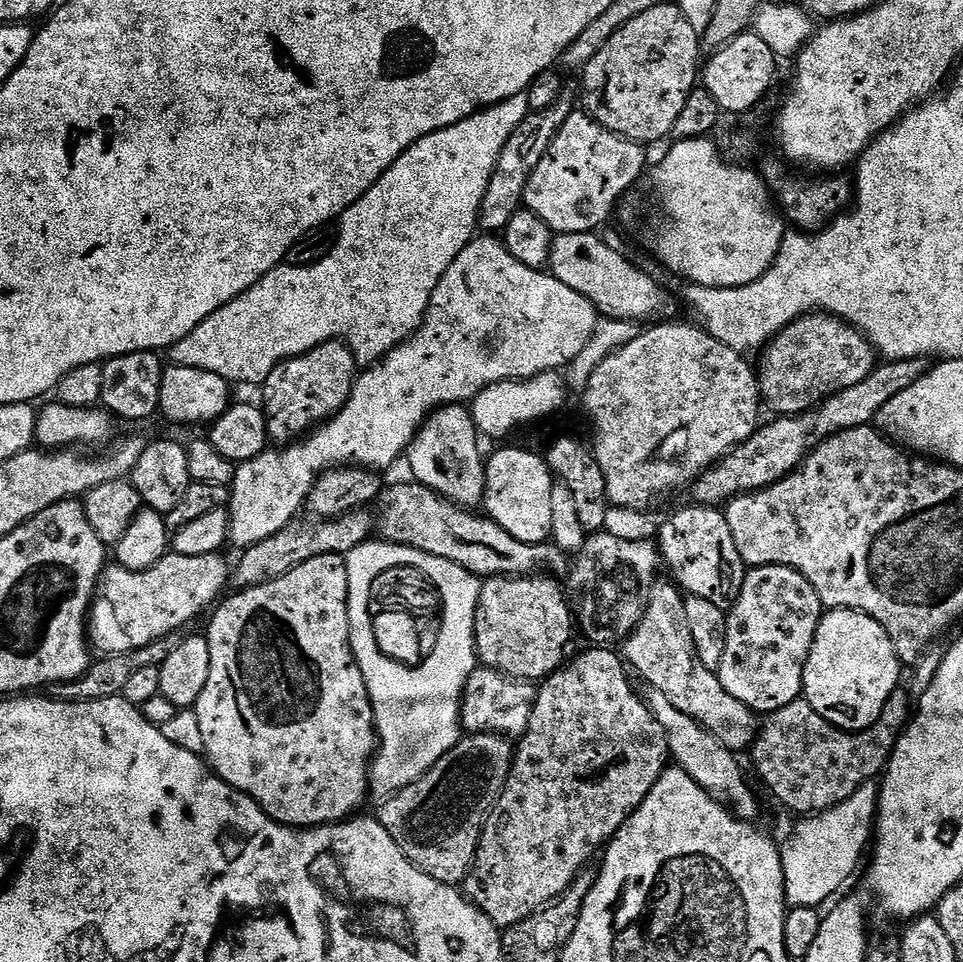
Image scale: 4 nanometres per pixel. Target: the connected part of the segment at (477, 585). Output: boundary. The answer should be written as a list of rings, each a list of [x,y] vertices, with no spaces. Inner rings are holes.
[[[365,542],[362,546],[358,546],[354,550],[350,550],[347,554],[348,562],[348,613],[350,614],[350,646],[354,650],[354,658],[358,662],[358,666],[362,670],[362,678],[366,678],[366,690],[370,694],[370,702],[372,703],[372,709],[374,710],[374,718],[376,719],[376,734],[378,737],[378,747],[370,761],[370,792],[373,797],[380,796],[379,798],[387,798],[392,795],[393,792],[401,792],[406,786],[410,786],[414,782],[418,782],[418,778],[422,778],[426,773],[436,765],[449,750],[456,745],[462,738],[462,725],[460,723],[460,699],[464,697],[464,687],[468,685],[468,679],[473,670],[478,666],[478,657],[476,655],[476,607],[478,606],[478,598],[480,597],[480,589],[482,587],[482,580],[479,576],[472,575],[471,572],[467,572],[462,566],[458,566],[454,562],[450,562],[446,558],[438,558],[434,554],[426,554],[422,550],[414,550],[410,546],[402,546],[401,544],[389,544],[387,542]],[[386,572],[392,572],[390,580],[392,580],[392,586],[394,590],[400,590],[400,588],[422,588],[422,592],[436,592],[438,596],[444,596],[444,608],[446,608],[446,626],[444,627],[444,637],[440,640],[440,648],[436,651],[436,656],[426,658],[425,660],[417,663],[415,666],[409,666],[407,664],[398,665],[397,663],[391,663],[389,660],[384,661],[380,657],[380,652],[376,652],[376,640],[372,640],[372,631],[368,629],[368,618],[362,618],[358,620],[358,600],[360,600],[360,590],[368,584],[368,590],[370,586],[374,588],[380,588],[380,584],[386,584],[390,580],[384,580],[386,578]]]

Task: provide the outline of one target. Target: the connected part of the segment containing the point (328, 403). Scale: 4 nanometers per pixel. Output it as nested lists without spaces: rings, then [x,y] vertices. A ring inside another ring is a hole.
[[[342,340],[319,344],[306,354],[281,362],[262,385],[262,407],[269,441],[276,443],[277,440],[277,445],[287,446],[299,441],[324,421],[331,420],[347,402],[357,375],[358,365],[354,354]]]

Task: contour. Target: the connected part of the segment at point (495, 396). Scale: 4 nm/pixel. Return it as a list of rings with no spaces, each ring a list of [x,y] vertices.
[[[559,371],[543,372],[529,380],[507,380],[494,386],[486,386],[486,390],[482,390],[482,394],[478,394],[470,402],[470,411],[476,431],[481,437],[493,436],[500,440],[527,424],[536,424],[539,420],[562,411],[568,395],[570,389]]]

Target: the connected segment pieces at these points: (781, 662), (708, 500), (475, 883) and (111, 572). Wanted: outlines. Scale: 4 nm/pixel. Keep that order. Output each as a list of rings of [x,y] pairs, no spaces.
[[[749,567],[745,571],[738,598],[726,612],[726,650],[722,653],[722,666],[718,673],[726,694],[738,698],[738,702],[757,714],[782,710],[782,706],[790,706],[790,702],[801,699],[804,694],[806,658],[810,658],[810,646],[814,646],[814,634],[825,611],[814,586],[810,586],[810,582],[806,582],[806,578],[802,578],[802,574],[798,574],[793,568]]]
[[[925,357],[909,360],[890,360],[877,363],[862,382],[854,386],[846,386],[846,390],[838,390],[827,397],[810,412],[801,412],[799,416],[781,416],[772,418],[768,425],[757,427],[756,433],[744,440],[732,451],[725,454],[707,470],[692,481],[690,493],[697,505],[724,506],[735,496],[746,492],[761,492],[772,484],[777,484],[782,478],[796,471],[804,462],[809,451],[821,444],[827,436],[838,434],[842,430],[867,428],[875,421],[876,416],[902,390],[910,390],[918,378],[927,374],[930,367]]]
[[[592,646],[589,649],[589,652],[582,653],[573,664],[565,663],[539,685],[534,702],[534,714],[530,714],[530,726],[524,731],[523,736],[519,737],[514,748],[508,784],[498,798],[498,802],[482,830],[476,860],[462,885],[464,895],[501,930],[512,928],[518,922],[533,916],[541,908],[547,908],[572,885],[576,875],[591,865],[588,863],[591,862],[592,855],[596,851],[597,855],[615,836],[617,830],[636,813],[638,806],[642,806],[646,794],[650,794],[654,782],[658,782],[658,778],[664,773],[670,760],[666,730],[662,730],[662,722],[658,722],[658,718],[654,718],[652,709],[648,707],[647,703],[641,697],[640,700],[636,697],[636,692],[632,689],[631,682],[628,681],[629,669],[622,663],[621,653],[608,646]]]
[[[169,551],[150,570],[135,572],[117,563],[105,567],[90,609],[91,643],[105,648],[105,653],[119,654],[179,633],[179,628],[198,619],[204,608],[211,609],[225,595],[224,587],[230,584],[230,564],[222,557],[198,554],[198,558],[190,558],[190,554]]]

